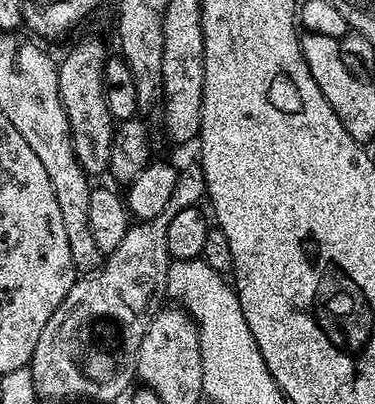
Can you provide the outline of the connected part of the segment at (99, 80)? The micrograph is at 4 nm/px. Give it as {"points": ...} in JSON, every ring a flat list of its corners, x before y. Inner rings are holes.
{"points":[[92,38,78,43,59,61,57,81,60,100,68,114,70,133,77,160,87,175,96,176,109,169,114,119,108,110,106,92,103,90,103,66,108,63,105,46]]}

